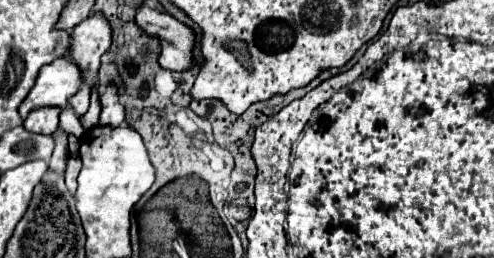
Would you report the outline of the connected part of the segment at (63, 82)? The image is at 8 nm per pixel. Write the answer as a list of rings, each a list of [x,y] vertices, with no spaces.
[[[70,58],[54,60],[52,64],[44,66],[34,88],[20,104],[20,116],[24,118],[32,108],[40,106],[68,108],[68,100],[82,88],[82,76],[82,70]]]

